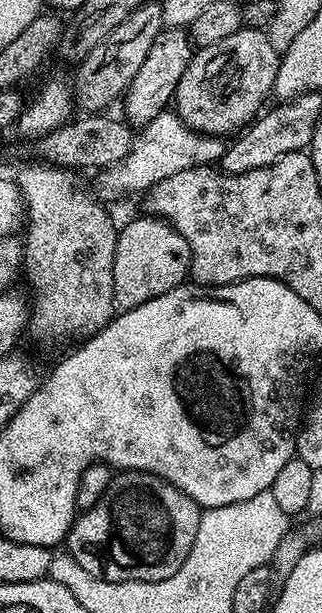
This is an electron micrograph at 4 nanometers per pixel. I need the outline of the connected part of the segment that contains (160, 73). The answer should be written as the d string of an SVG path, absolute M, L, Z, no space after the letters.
M165 28L160 31L145 62L142 63L142 68L138 68L138 76L134 76L122 98L124 110L128 113L127 121L133 127L144 127L150 120L154 120L154 116L169 109L170 103L176 97L178 80L182 80L182 72L186 72L193 53L194 43L187 29Z

